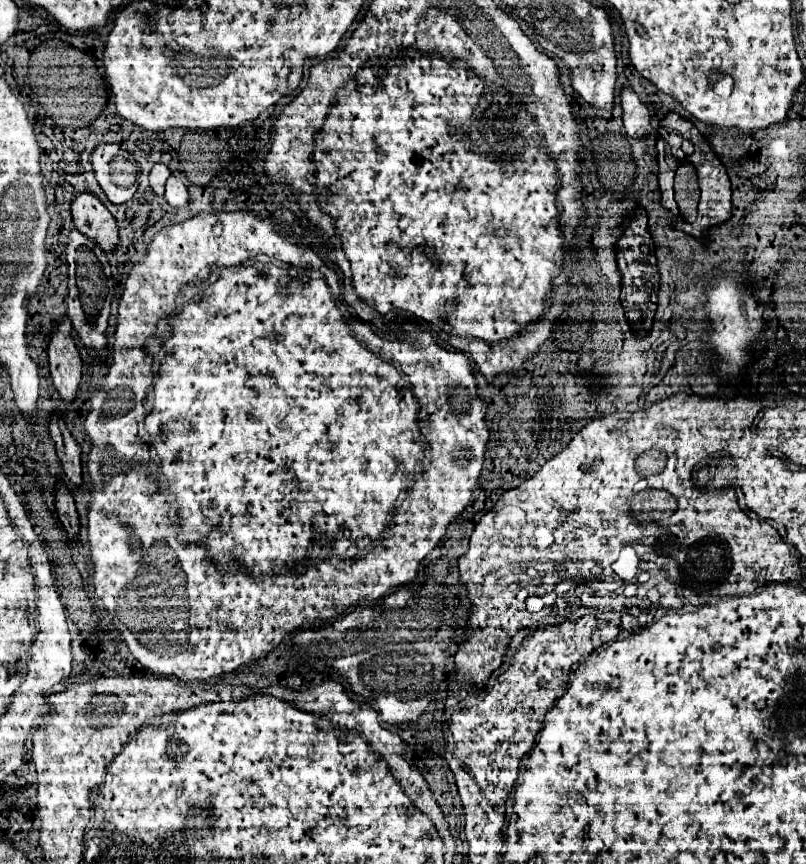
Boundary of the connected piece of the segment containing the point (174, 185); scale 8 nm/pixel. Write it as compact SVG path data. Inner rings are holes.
M170 176L166 182L166 194L164 198L168 200L170 206L184 206L188 202L188 190L186 184L178 176Z

